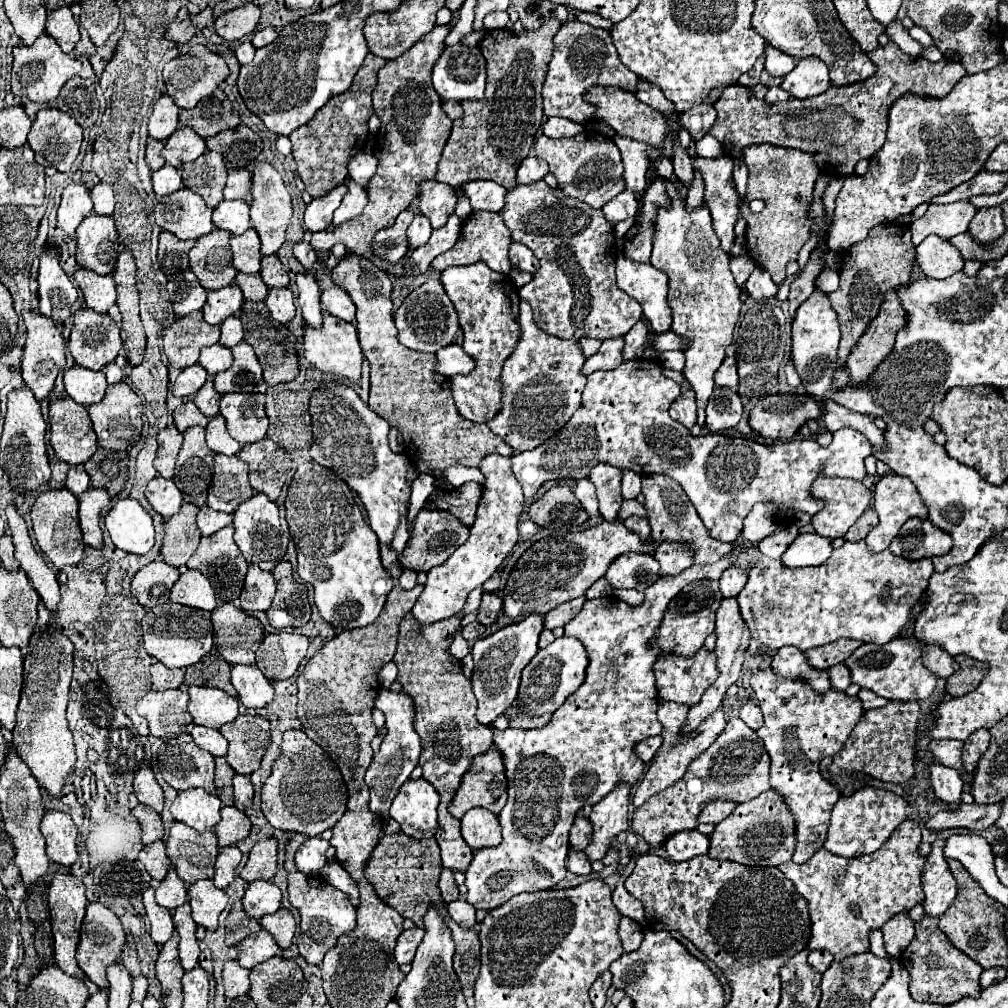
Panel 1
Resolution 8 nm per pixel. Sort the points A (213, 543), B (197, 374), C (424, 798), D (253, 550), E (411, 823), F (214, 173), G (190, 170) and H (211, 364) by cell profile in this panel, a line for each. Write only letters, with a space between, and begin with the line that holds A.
A
B
C E
D
F G
H

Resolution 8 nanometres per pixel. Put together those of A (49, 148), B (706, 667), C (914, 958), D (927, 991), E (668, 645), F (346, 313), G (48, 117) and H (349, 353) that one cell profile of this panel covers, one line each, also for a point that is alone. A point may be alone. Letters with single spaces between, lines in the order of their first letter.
A G
B
C D
E
F
H

